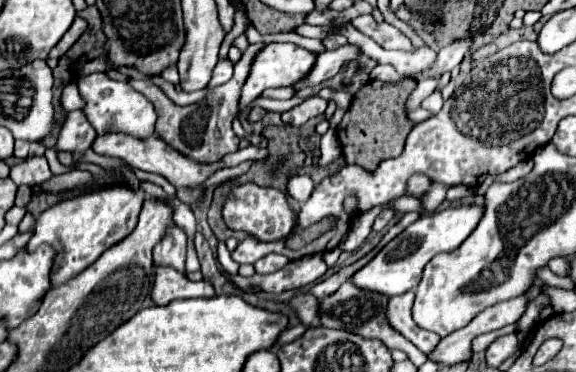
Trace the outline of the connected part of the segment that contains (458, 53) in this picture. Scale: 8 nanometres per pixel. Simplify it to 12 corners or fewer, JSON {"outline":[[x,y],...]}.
{"outline":[[470,38],[456,40],[438,52],[430,72],[412,76],[440,76],[456,68],[470,50]]}

